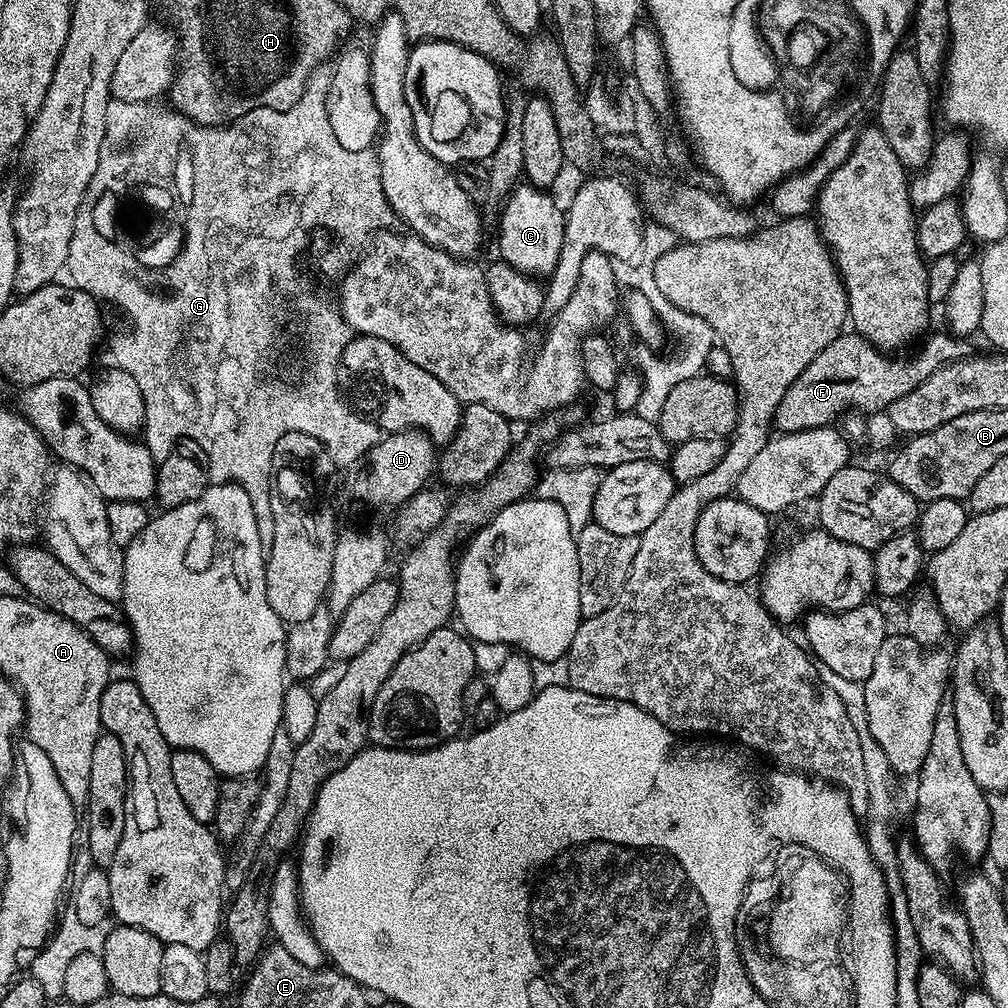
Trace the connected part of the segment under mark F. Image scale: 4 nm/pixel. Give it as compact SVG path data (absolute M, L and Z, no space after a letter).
M944 330L930 336L916 346L921 348L911 349L912 356L904 356L908 354L889 355L887 351L874 347L859 332L845 331L834 338L834 342L830 342L830 346L826 346L826 350L822 350L822 354L818 354L814 362L802 370L802 374L798 374L798 378L794 378L790 390L786 390L782 402L778 402L776 407L775 431L783 434L826 428L839 421L849 410L860 414L887 413L891 404L898 402L902 394L910 394L914 386L922 386L922 382L926 382L934 370L944 364L967 360L973 355L974 348L968 345L971 343L967 339L953 336Z

